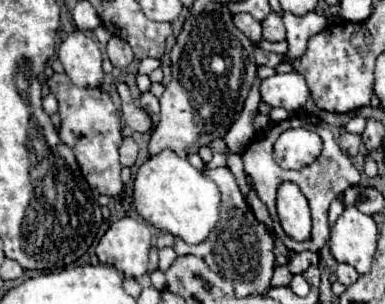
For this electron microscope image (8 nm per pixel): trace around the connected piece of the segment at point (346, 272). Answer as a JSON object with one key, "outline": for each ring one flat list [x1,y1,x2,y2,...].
{"outline":[[339,263,335,275,337,275,337,281,341,281,345,287,353,285,357,281,357,277,359,277,359,273,355,271,355,267,353,265,347,265,347,263]]}

